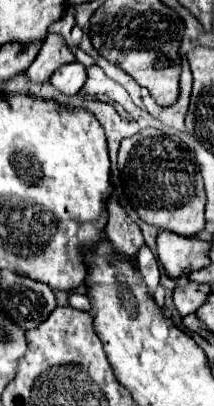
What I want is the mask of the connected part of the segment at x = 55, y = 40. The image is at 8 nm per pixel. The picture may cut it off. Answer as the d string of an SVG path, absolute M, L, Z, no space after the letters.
M49 34L37 54L37 58L33 60L31 68L27 70L27 78L35 84L43 84L51 78L51 74L55 70L59 70L61 66L75 62L75 56L71 54L71 50L65 46L63 38L57 34Z

